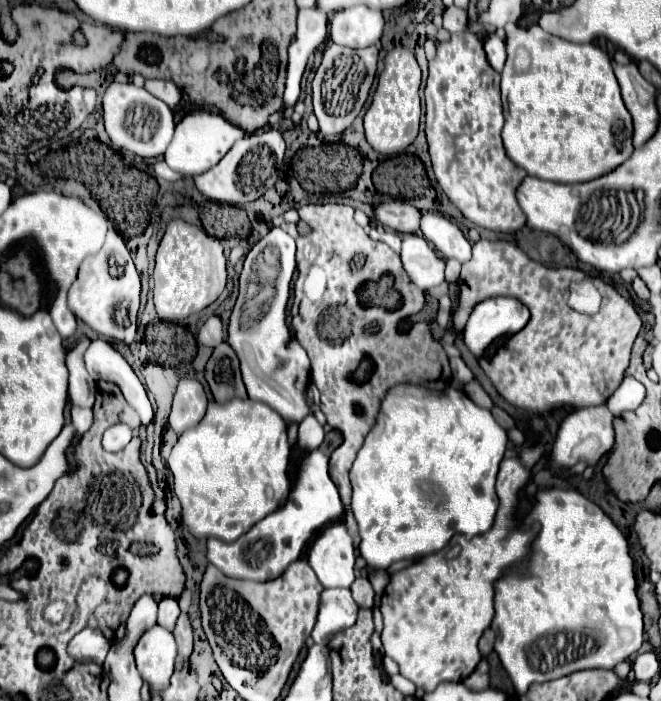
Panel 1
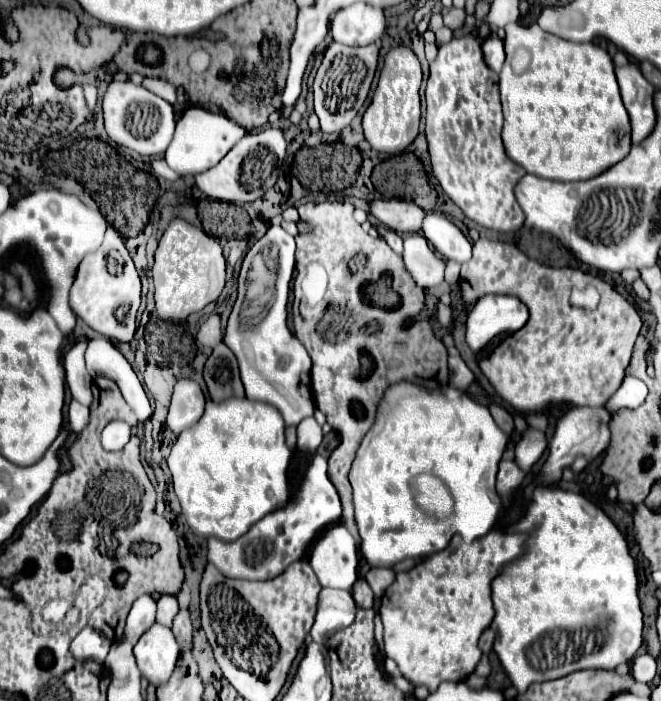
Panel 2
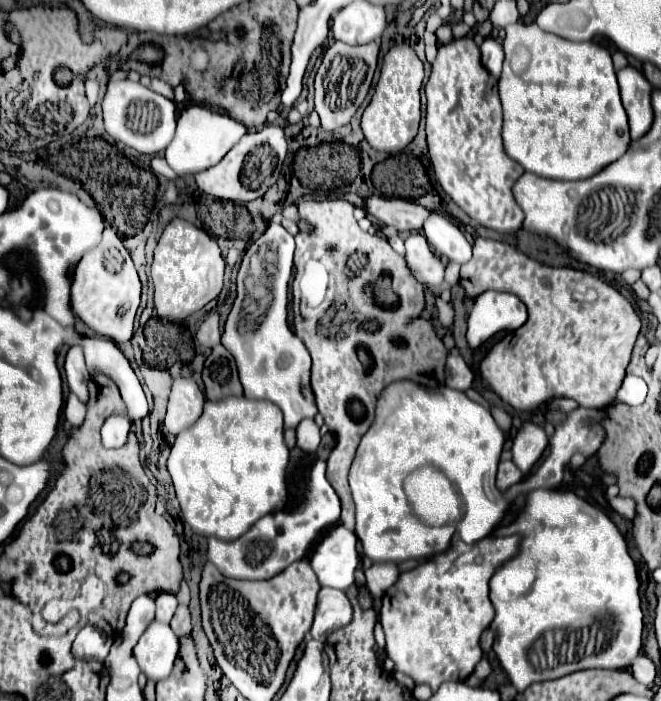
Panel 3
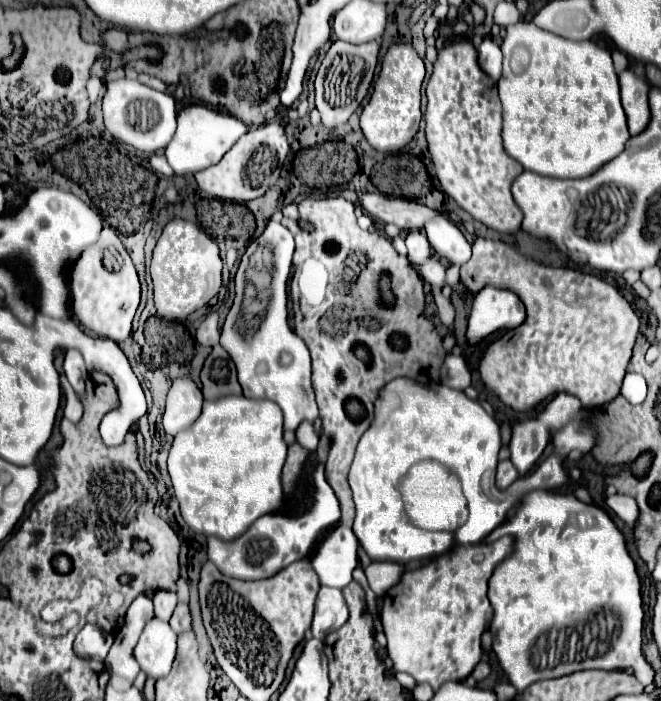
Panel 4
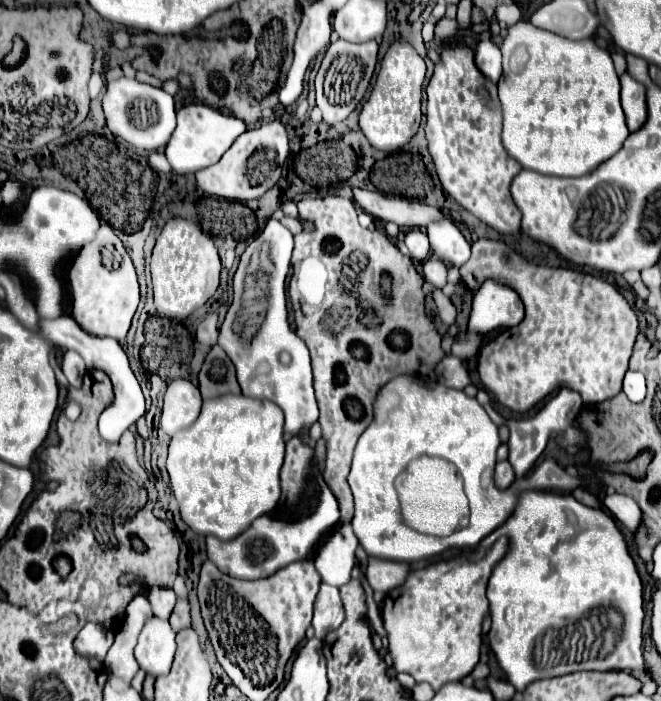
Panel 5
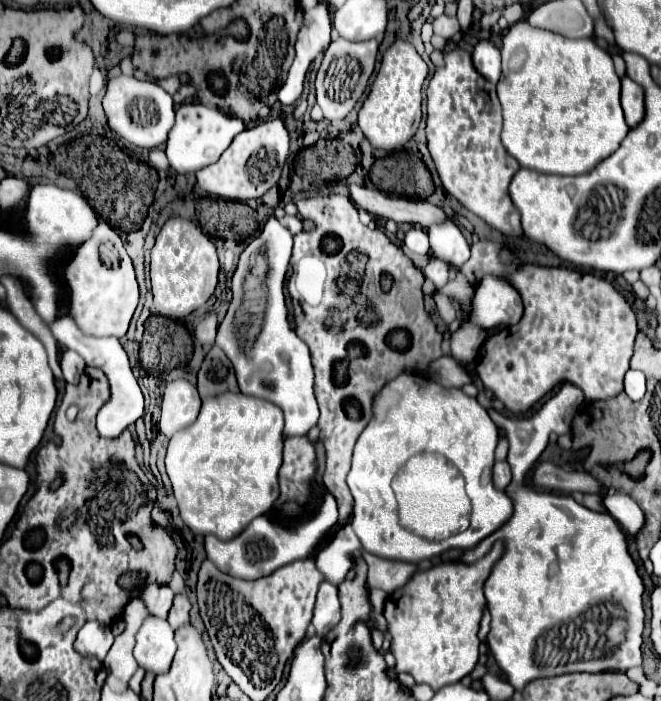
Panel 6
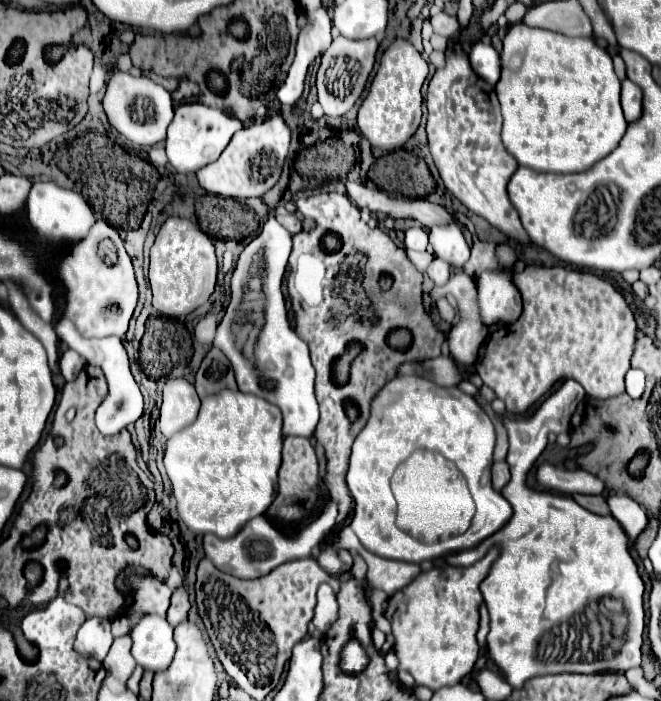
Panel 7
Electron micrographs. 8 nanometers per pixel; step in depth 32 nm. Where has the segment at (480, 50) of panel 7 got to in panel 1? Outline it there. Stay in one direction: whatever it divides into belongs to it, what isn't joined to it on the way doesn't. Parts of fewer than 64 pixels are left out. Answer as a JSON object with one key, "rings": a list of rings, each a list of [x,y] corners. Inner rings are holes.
{"rings":[[[492,34],[484,40],[484,50],[486,50],[488,62],[492,64],[492,68],[496,72],[502,72],[504,62],[506,62],[506,42],[502,38],[498,38],[496,34]]]}

